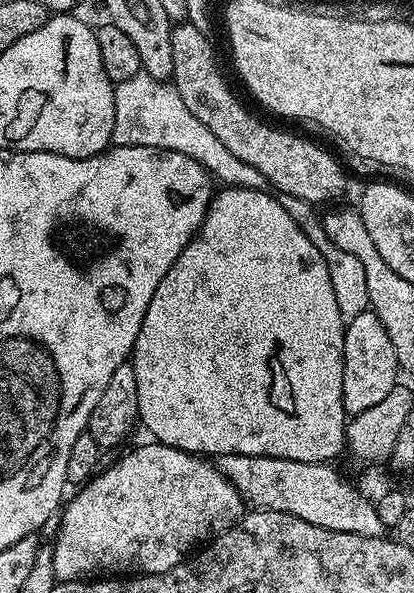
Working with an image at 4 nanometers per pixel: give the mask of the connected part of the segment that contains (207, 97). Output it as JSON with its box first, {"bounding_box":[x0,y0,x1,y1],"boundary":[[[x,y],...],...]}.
{"bounding_box":[172,21,347,204],"boundary":[[[189,21],[172,25],[173,40],[173,85],[185,100],[185,108],[237,156],[245,160],[257,172],[261,172],[263,182],[274,188],[280,195],[288,194],[312,204],[331,202],[347,190],[347,174],[339,167],[339,162],[323,146],[302,138],[299,134],[290,134],[287,130],[274,130],[267,122],[262,122],[255,114],[250,114],[235,99],[229,83],[219,71],[219,62],[215,59],[215,50],[211,47],[211,38],[203,34]]]}

